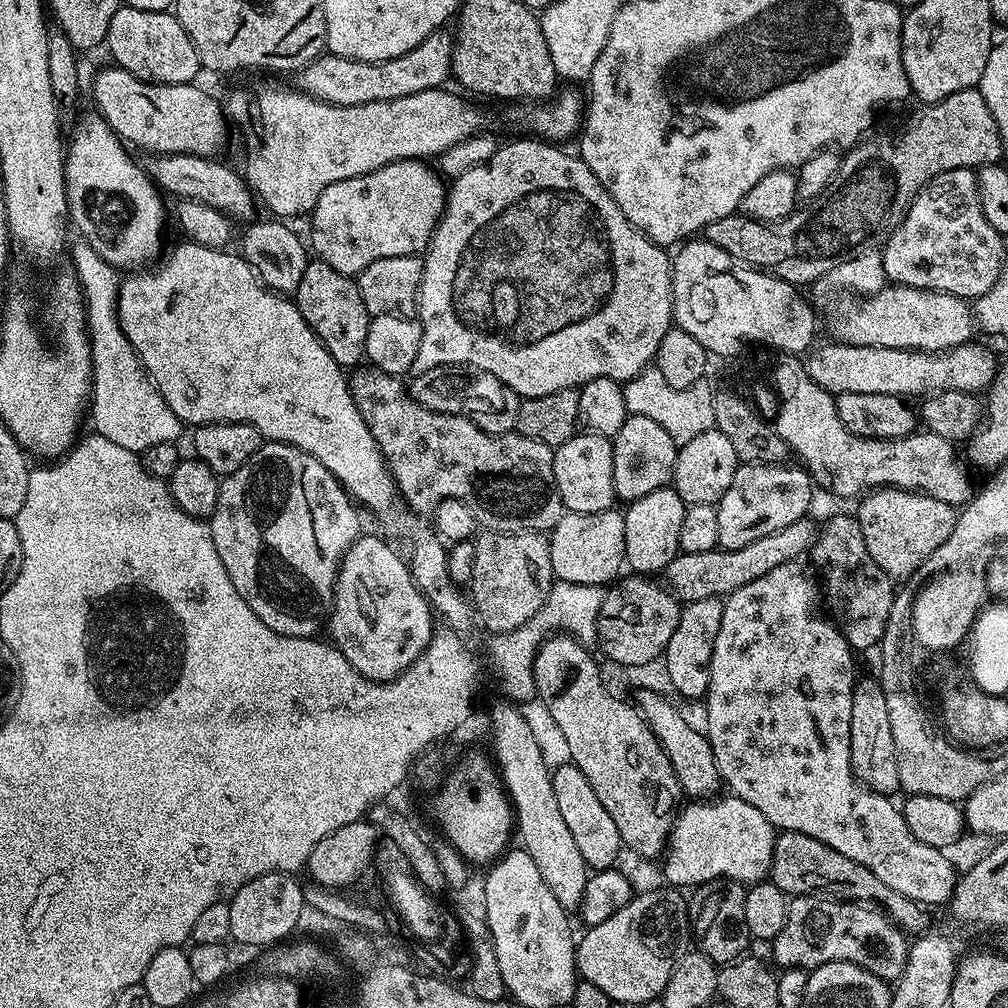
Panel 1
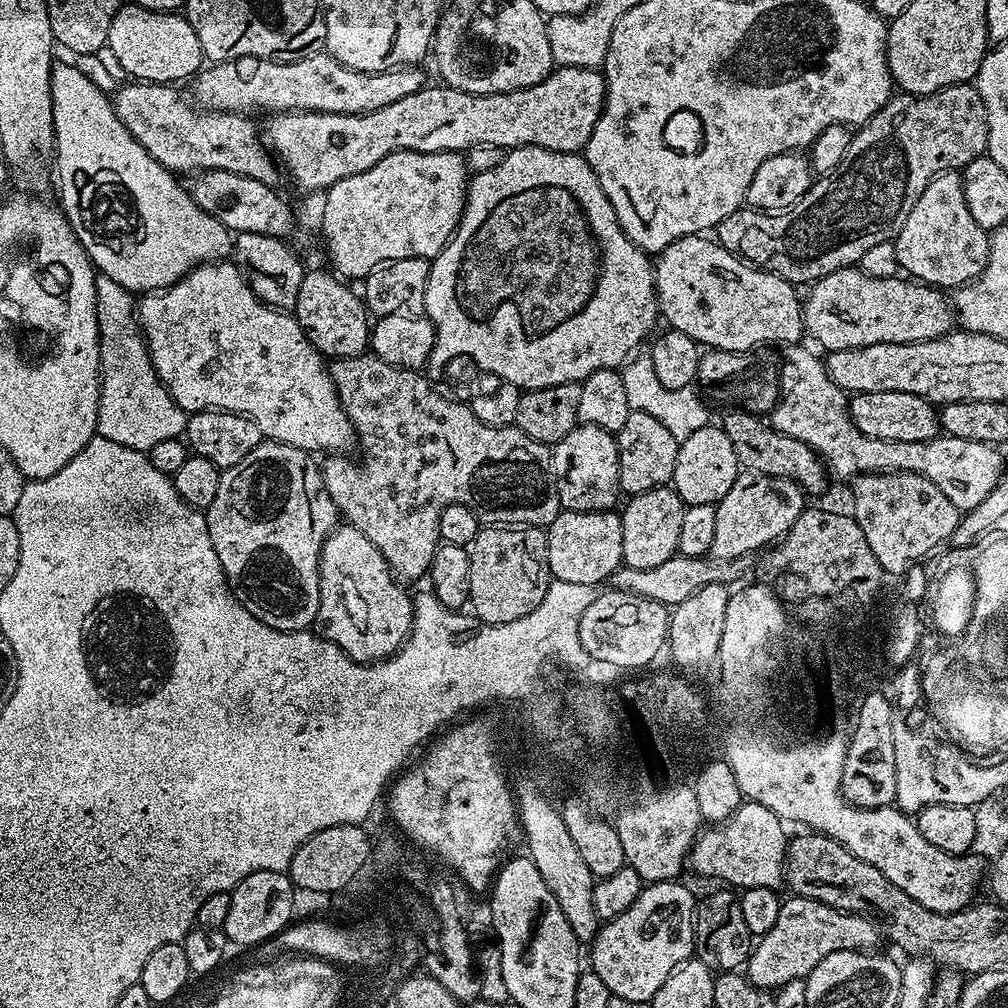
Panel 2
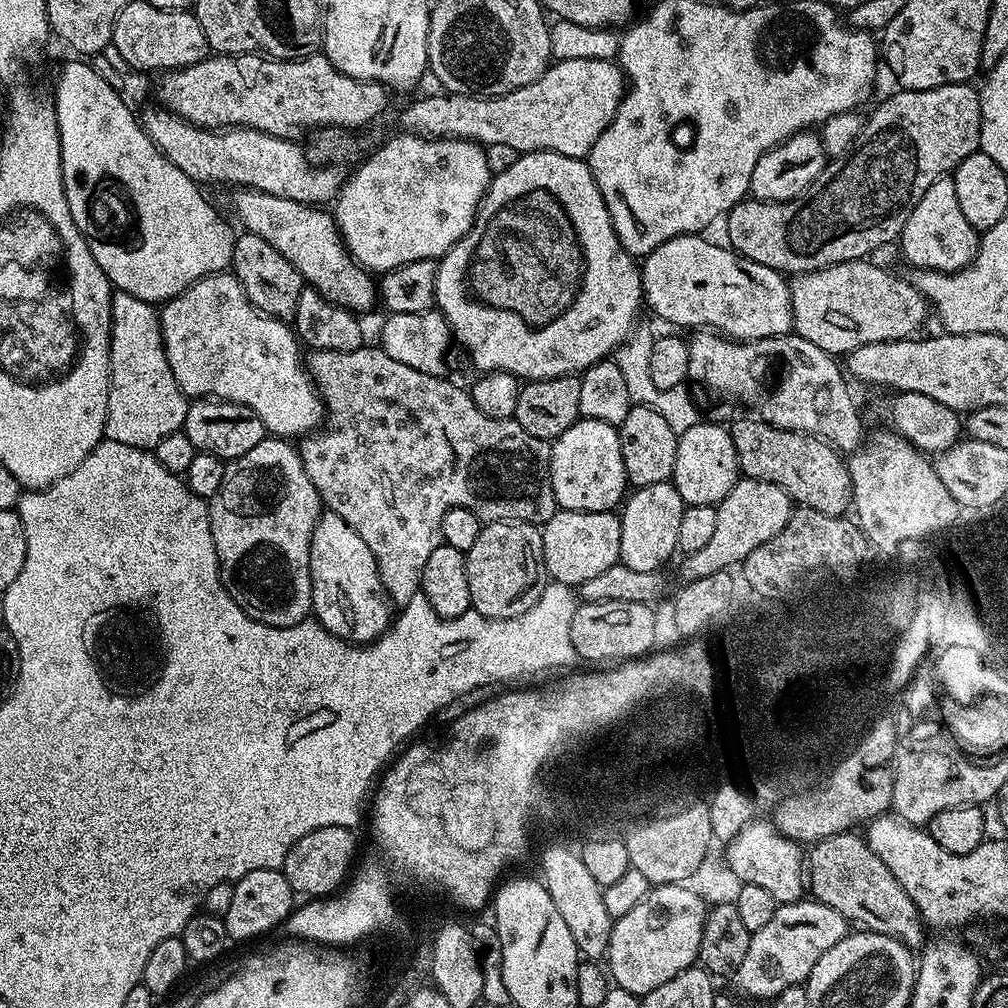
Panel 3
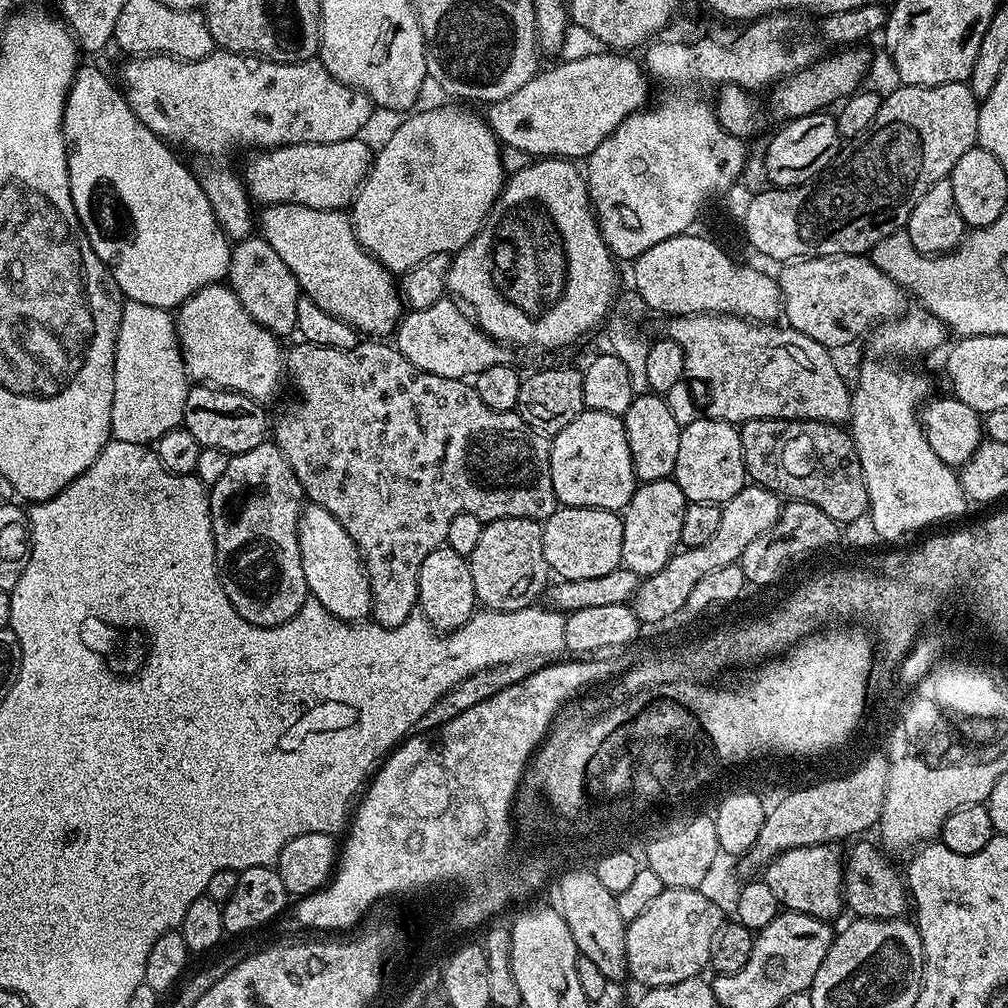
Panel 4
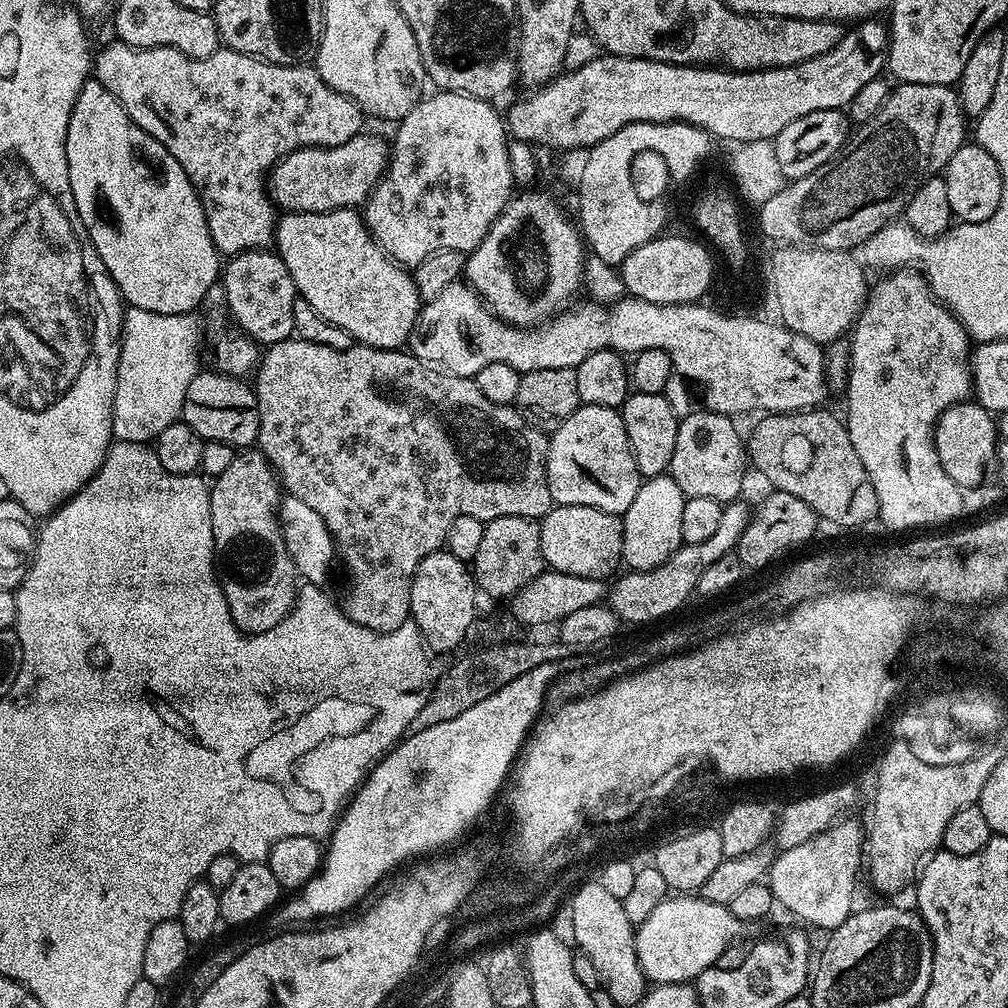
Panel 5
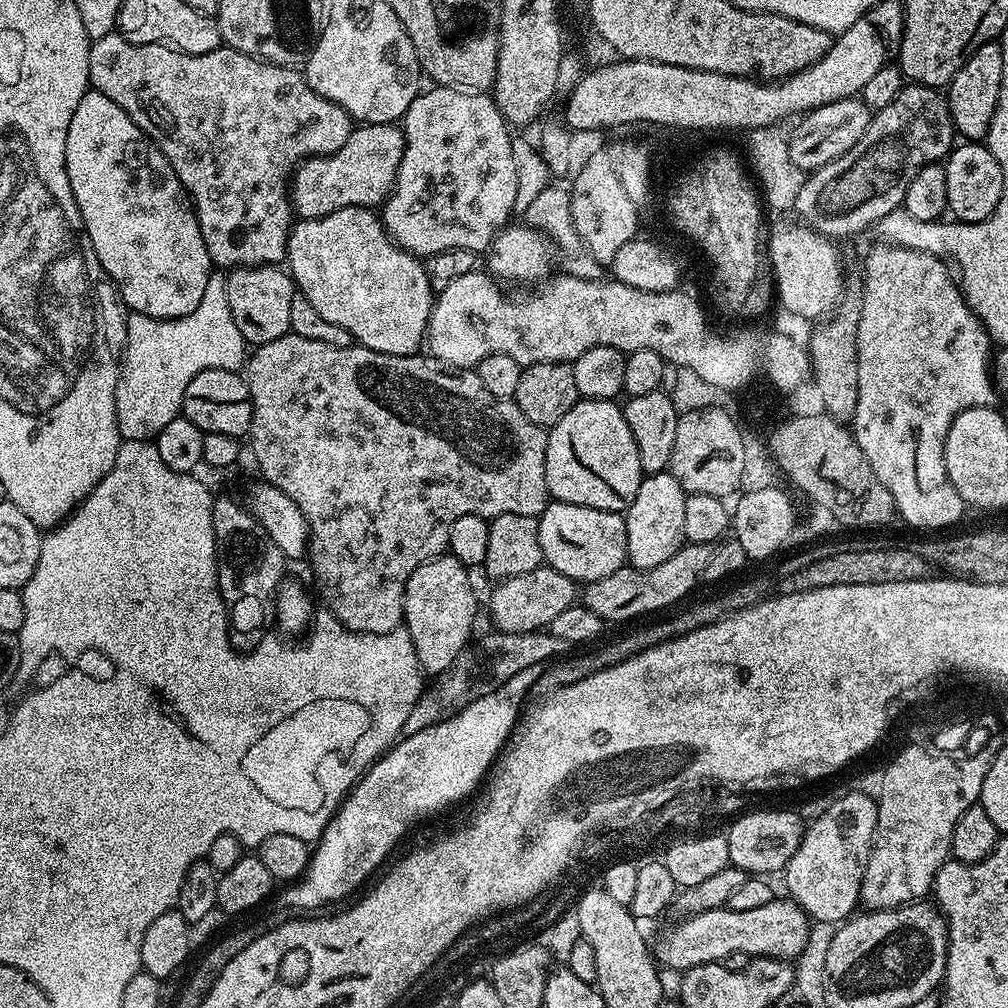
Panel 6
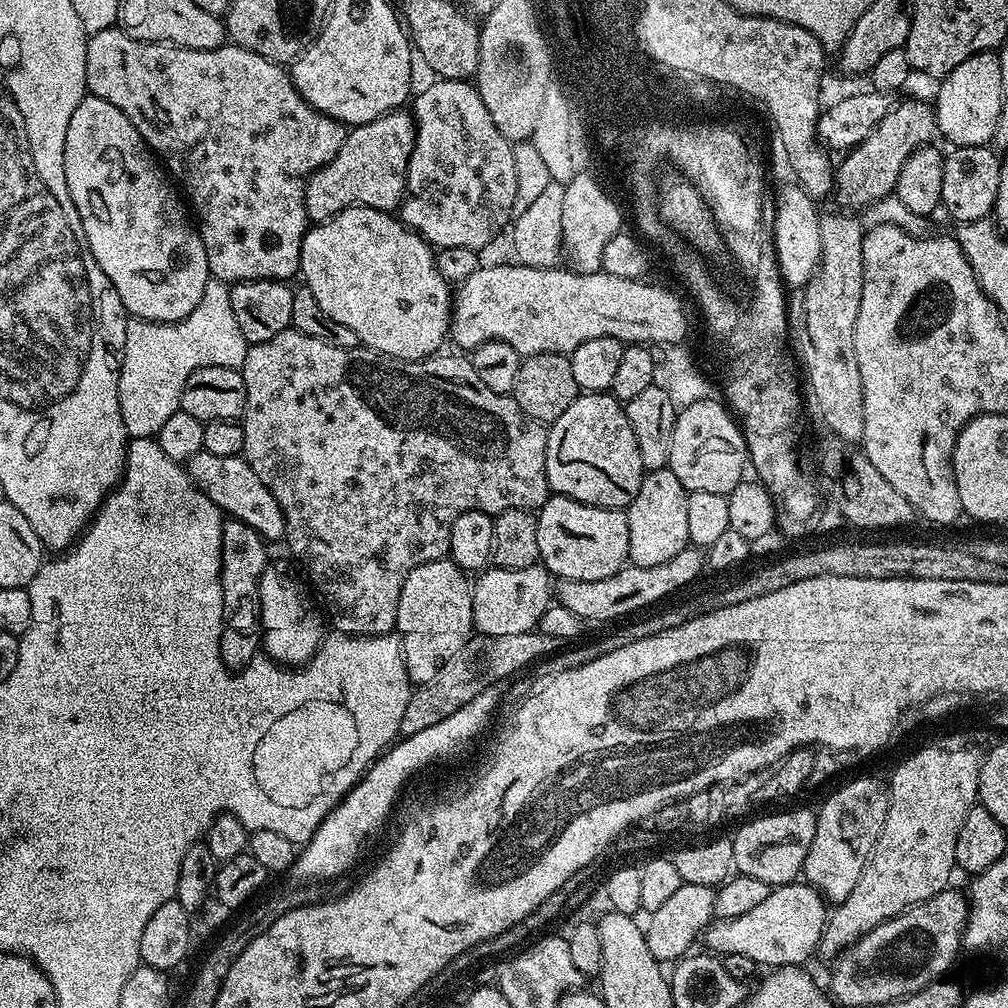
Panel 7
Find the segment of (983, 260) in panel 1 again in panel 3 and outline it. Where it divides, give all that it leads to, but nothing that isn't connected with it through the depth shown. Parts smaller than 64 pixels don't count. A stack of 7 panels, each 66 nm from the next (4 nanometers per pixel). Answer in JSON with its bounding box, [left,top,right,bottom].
[898,174,980,274]

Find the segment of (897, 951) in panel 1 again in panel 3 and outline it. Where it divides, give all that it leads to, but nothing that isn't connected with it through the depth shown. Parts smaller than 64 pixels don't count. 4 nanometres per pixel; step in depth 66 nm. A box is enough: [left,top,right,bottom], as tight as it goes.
[735,898,849,1001]

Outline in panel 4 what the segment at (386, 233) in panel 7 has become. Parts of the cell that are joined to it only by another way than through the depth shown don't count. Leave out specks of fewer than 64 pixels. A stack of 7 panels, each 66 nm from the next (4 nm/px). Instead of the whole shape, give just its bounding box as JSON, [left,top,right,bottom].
[258,204,402,338]

